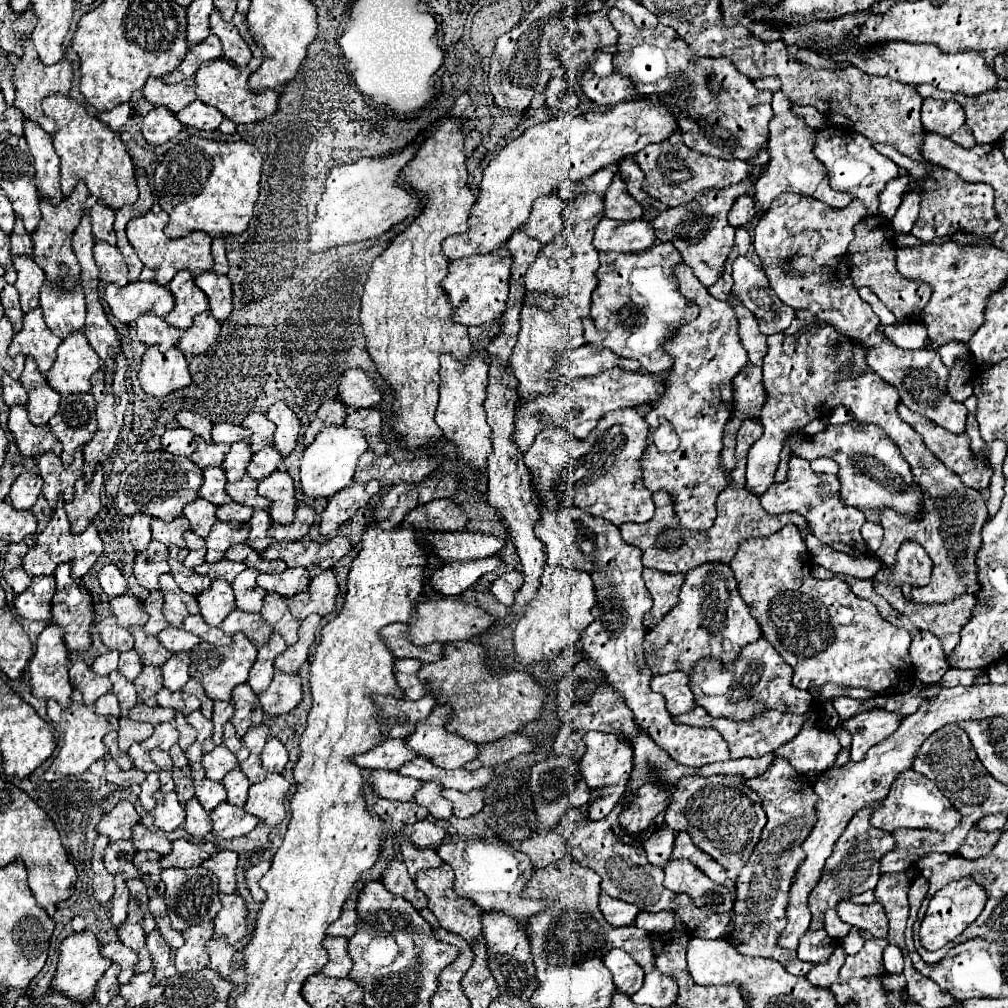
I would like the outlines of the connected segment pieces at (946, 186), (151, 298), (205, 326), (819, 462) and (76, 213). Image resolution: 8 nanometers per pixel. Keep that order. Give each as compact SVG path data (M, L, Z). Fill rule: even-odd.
M933 166L931 174L927 174L921 180L911 178L909 188L913 188L915 184L923 186L923 208L919 212L917 226L911 230L915 238L923 242L931 242L933 238L953 236L955 232L971 232L977 236L991 238L1001 228L1001 222L993 208L993 202L995 202L993 188L989 184L983 184L983 182L973 184L973 182L959 180L955 172L941 170L939 166Z
M135 282L123 288L107 284L105 300L111 306L113 316L123 324L135 322L145 312L165 316L175 306L173 294L165 286L159 286L157 282Z
M201 312L199 316L195 316L195 322L189 330L183 332L183 336L177 342L177 348L185 354L185 356L197 356L203 354L217 338L221 324L211 316L211 312Z
M821 457L815 459L811 462L811 468L814 472L824 473L824 474L837 474L838 473L838 465L837 463L827 457Z
M79 182L75 186L75 192L67 198L63 198L63 202L59 206L53 206L49 200L41 202L41 212L43 212L43 220L37 228L37 232L33 232L33 260L41 266L41 270L47 276L47 282L61 282L63 287L70 290L79 279L79 264L75 260L73 248L71 248L71 240L73 240L73 232L79 226L83 214L87 212L85 202L89 198L89 190L83 182Z

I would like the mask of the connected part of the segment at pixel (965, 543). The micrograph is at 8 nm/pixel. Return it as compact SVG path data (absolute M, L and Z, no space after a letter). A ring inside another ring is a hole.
M797 312L797 318L803 322L803 330L789 338L767 338L769 352L763 360L763 386L767 392L767 402L761 416L765 432L751 446L751 452L747 456L747 490L755 496L763 496L763 492L767 492L767 488L773 484L773 476L779 464L779 452L789 430L801 428L805 422L813 420L817 412L831 410L841 404L853 410L857 420L877 424L891 436L891 440L899 446L901 456L911 466L915 484L919 484L923 492L923 508L919 516L903 516L891 508L879 510L879 524L885 530L885 538L875 556L883 560L885 566L891 566L905 540L919 542L935 564L931 582L925 588L905 586L905 598L923 604L939 604L961 594L977 592L979 582L975 556L981 544L981 528L987 522L987 506L983 496L979 494L979 490L965 486L955 472L951 472L925 448L921 434L917 434L915 428L899 418L897 404L901 400L895 386L881 380L873 370L857 376L839 374L843 366L851 366L851 338L839 334L839 330L831 328L831 324L827 324L825 320L819 320L813 312ZM807 326L813 326L813 330L807 330Z

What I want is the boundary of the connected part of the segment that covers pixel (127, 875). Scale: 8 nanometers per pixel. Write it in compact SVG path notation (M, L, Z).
M119 840L115 844L109 844L105 848L105 856L103 856L105 868L111 874L121 874L123 880L139 878L139 870L131 864L133 854L135 854L135 850L133 850L131 840Z

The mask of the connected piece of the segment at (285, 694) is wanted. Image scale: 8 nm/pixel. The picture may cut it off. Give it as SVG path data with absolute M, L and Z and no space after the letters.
M275 672L269 688L259 696L261 708L267 716L279 716L291 712L301 702L301 680L297 674Z

